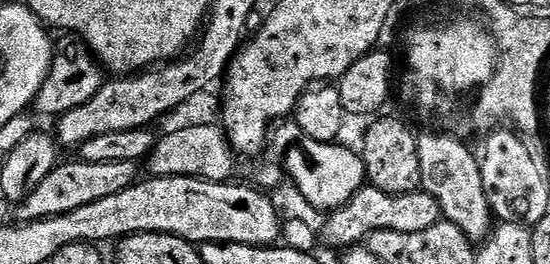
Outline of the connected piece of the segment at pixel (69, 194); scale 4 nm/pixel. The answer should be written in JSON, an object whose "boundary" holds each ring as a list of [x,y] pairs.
{"boundary":[[[99,161],[98,163],[58,162],[57,167],[39,184],[39,189],[31,193],[21,203],[16,204],[18,220],[31,223],[35,219],[46,219],[52,215],[71,213],[71,209],[79,209],[79,205],[91,205],[91,201],[100,201],[103,197],[111,197],[115,193],[123,193],[132,183],[138,182],[139,169],[137,163],[131,161]]]}

